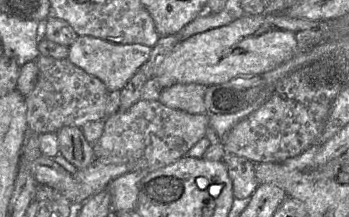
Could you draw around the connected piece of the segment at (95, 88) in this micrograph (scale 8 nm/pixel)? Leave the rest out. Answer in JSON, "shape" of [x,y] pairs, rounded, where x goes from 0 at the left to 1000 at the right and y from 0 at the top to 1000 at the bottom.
{"shape":[[[112,258],[109,359],[97,410],[72,447],[83,599],[109,618],[160,613],[178,585],[229,585],[255,558],[304,548],[312,419],[281,359],[206,295],[198,272]]]}

